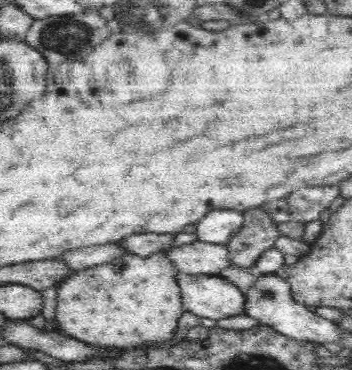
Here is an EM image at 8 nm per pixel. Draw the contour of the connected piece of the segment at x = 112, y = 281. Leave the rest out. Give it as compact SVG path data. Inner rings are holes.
M167 250L148 258L125 254L105 266L95 266L77 271L56 287L56 320L63 335L103 350L136 350L165 344L175 337L175 328L182 317L184 306L180 288L176 282L179 270L175 269L166 255Z

